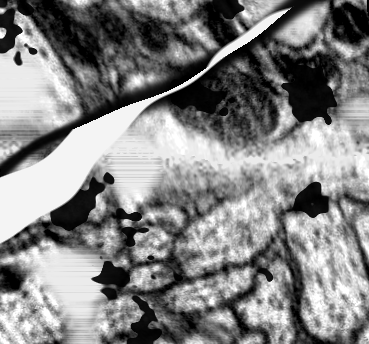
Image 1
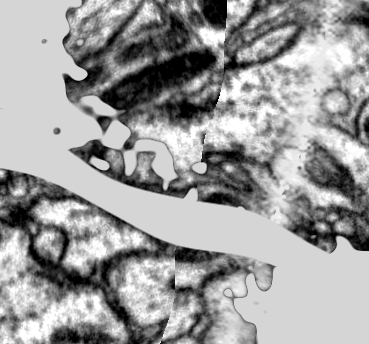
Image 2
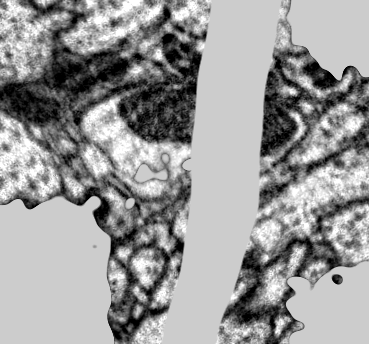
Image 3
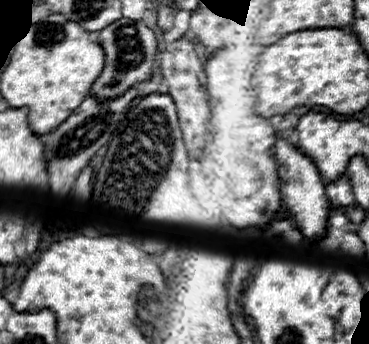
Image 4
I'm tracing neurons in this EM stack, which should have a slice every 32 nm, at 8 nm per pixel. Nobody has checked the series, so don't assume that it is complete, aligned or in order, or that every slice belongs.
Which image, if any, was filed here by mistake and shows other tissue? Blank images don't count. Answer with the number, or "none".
2

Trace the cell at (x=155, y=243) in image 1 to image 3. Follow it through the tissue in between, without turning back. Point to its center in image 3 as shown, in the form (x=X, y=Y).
(x=147, y=265)

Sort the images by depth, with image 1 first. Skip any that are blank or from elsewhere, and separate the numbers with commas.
1, 4, 3

